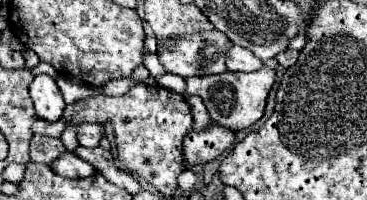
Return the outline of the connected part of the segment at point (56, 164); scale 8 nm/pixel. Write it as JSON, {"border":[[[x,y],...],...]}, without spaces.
{"border":[[[61,153],[51,165],[51,171],[61,175],[61,177],[69,177],[69,179],[77,179],[77,177],[91,177],[91,173],[95,173],[95,169],[91,165],[87,165],[87,161],[79,159],[75,153]]]}

